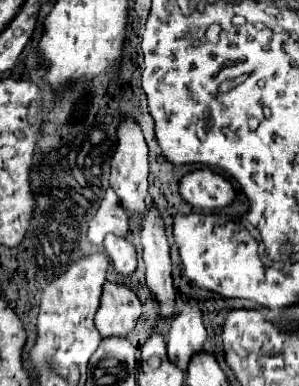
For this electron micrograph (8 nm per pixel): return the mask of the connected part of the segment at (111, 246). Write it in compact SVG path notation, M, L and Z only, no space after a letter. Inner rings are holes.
M108 235L104 239L104 249L106 249L106 253L108 253L108 257L118 273L122 273L122 275L134 273L138 259L136 259L136 249L128 239Z

